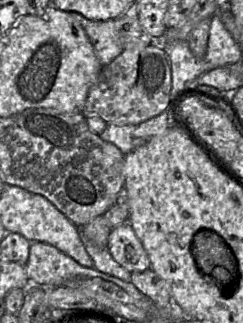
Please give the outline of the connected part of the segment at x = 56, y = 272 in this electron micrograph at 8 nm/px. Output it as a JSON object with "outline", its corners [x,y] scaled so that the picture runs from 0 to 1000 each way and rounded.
{"outline":[[[173,749],[123,752],[119,799],[103,833],[132,879],[185,892],[239,889],[313,861],[416,861],[469,876],[551,926],[609,923],[539,873],[420,845],[391,827],[346,827],[222,762]]]}

